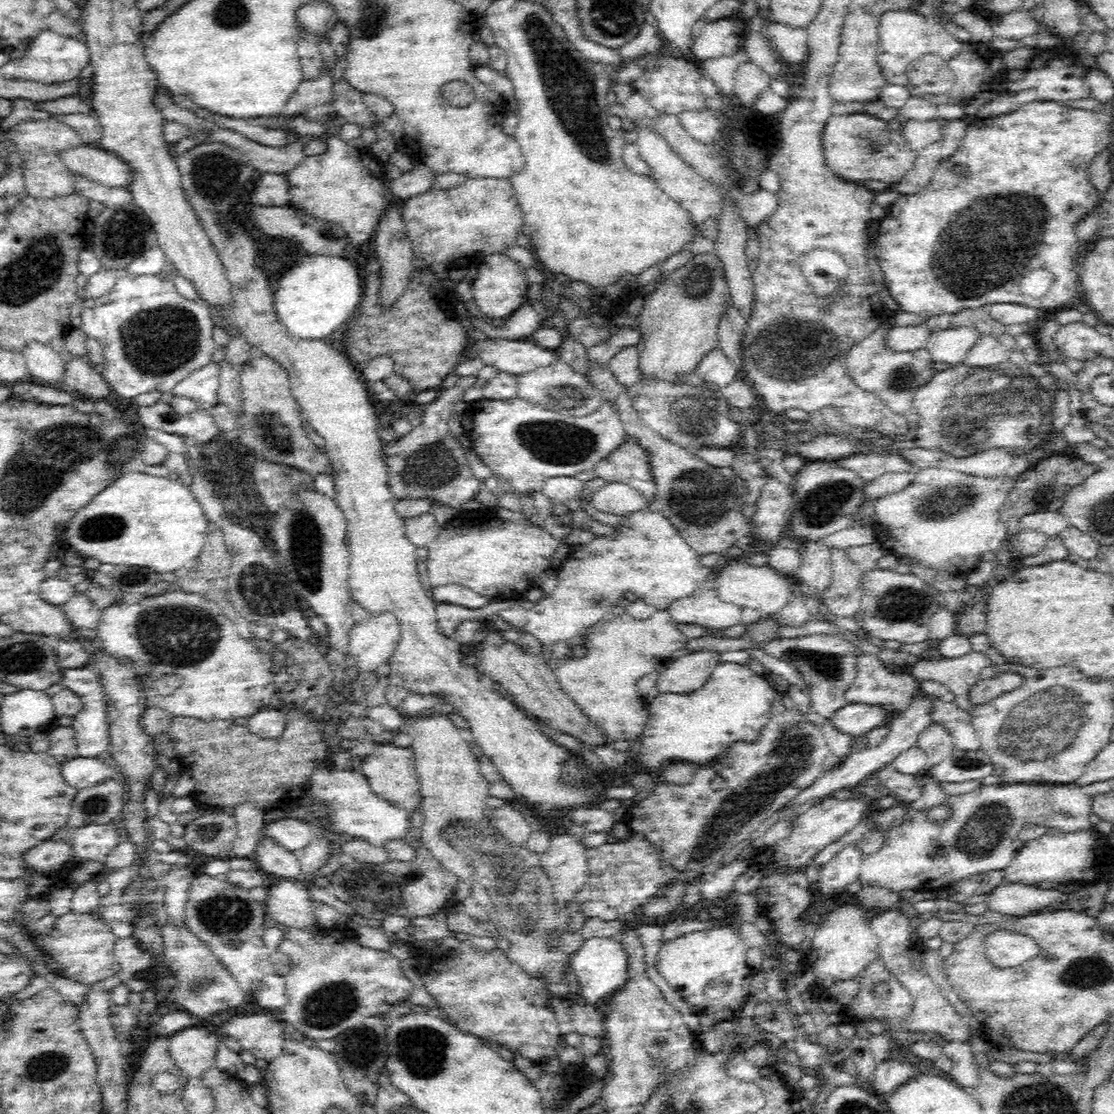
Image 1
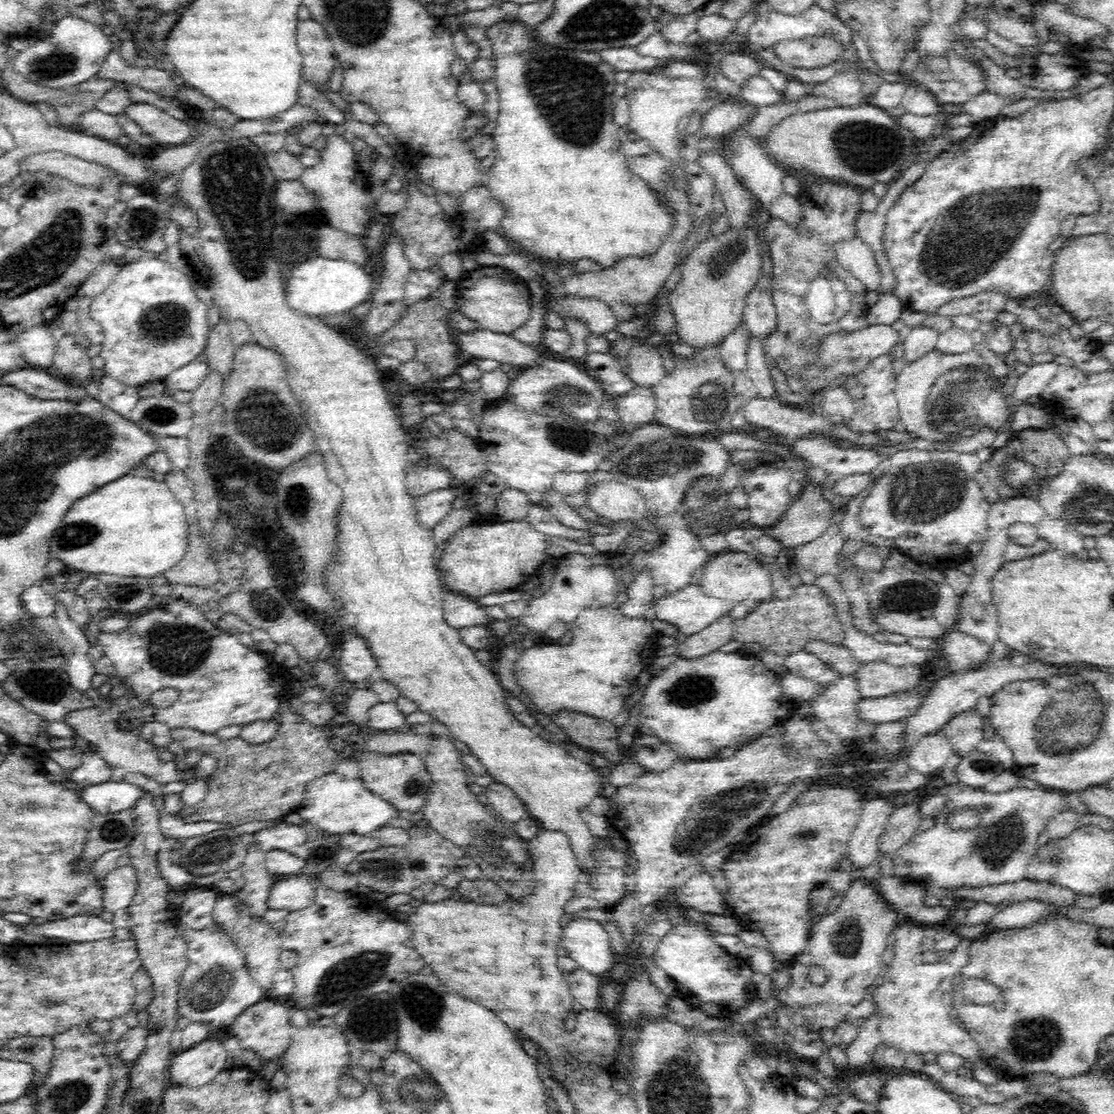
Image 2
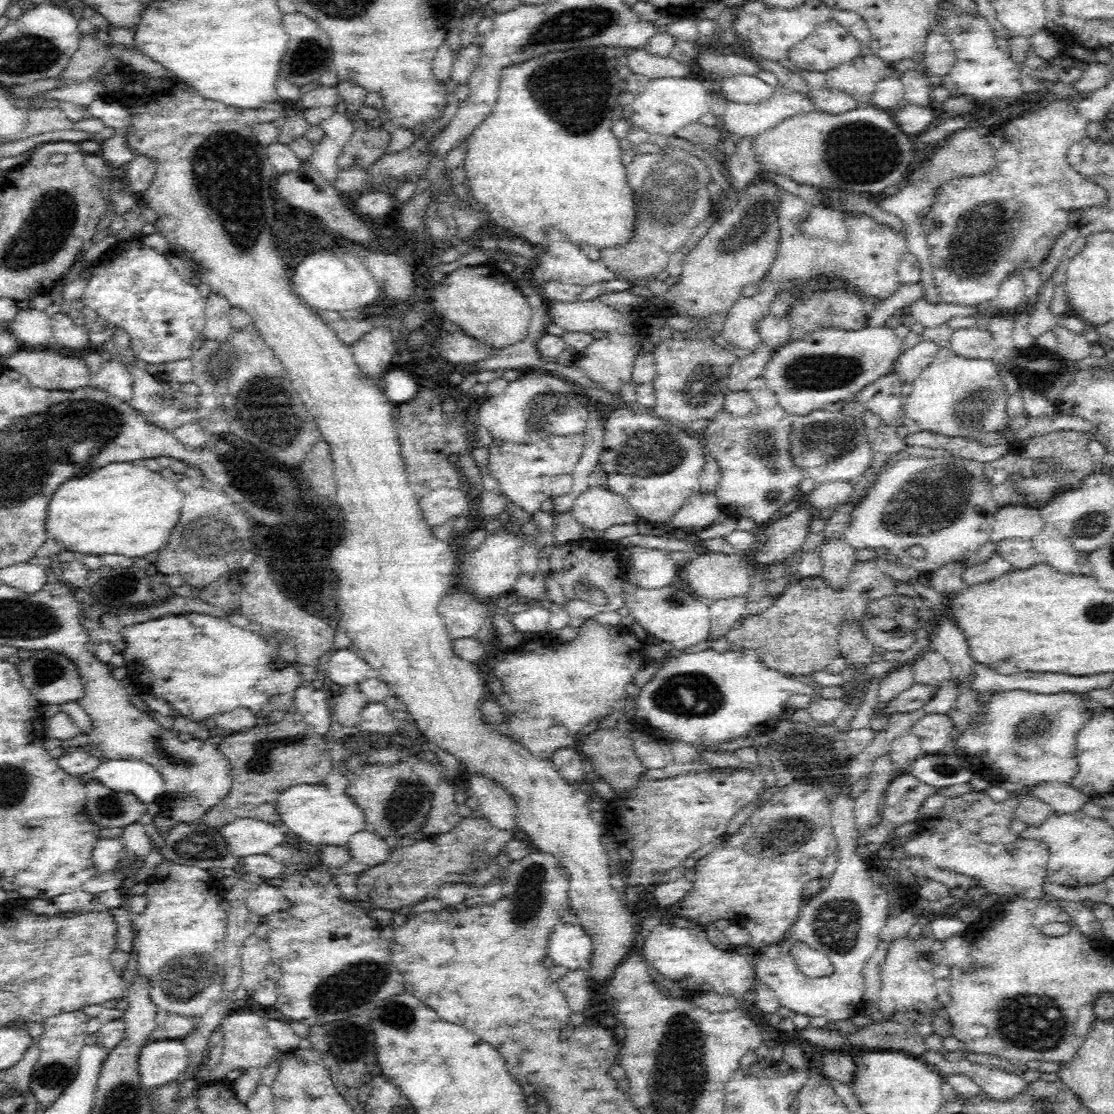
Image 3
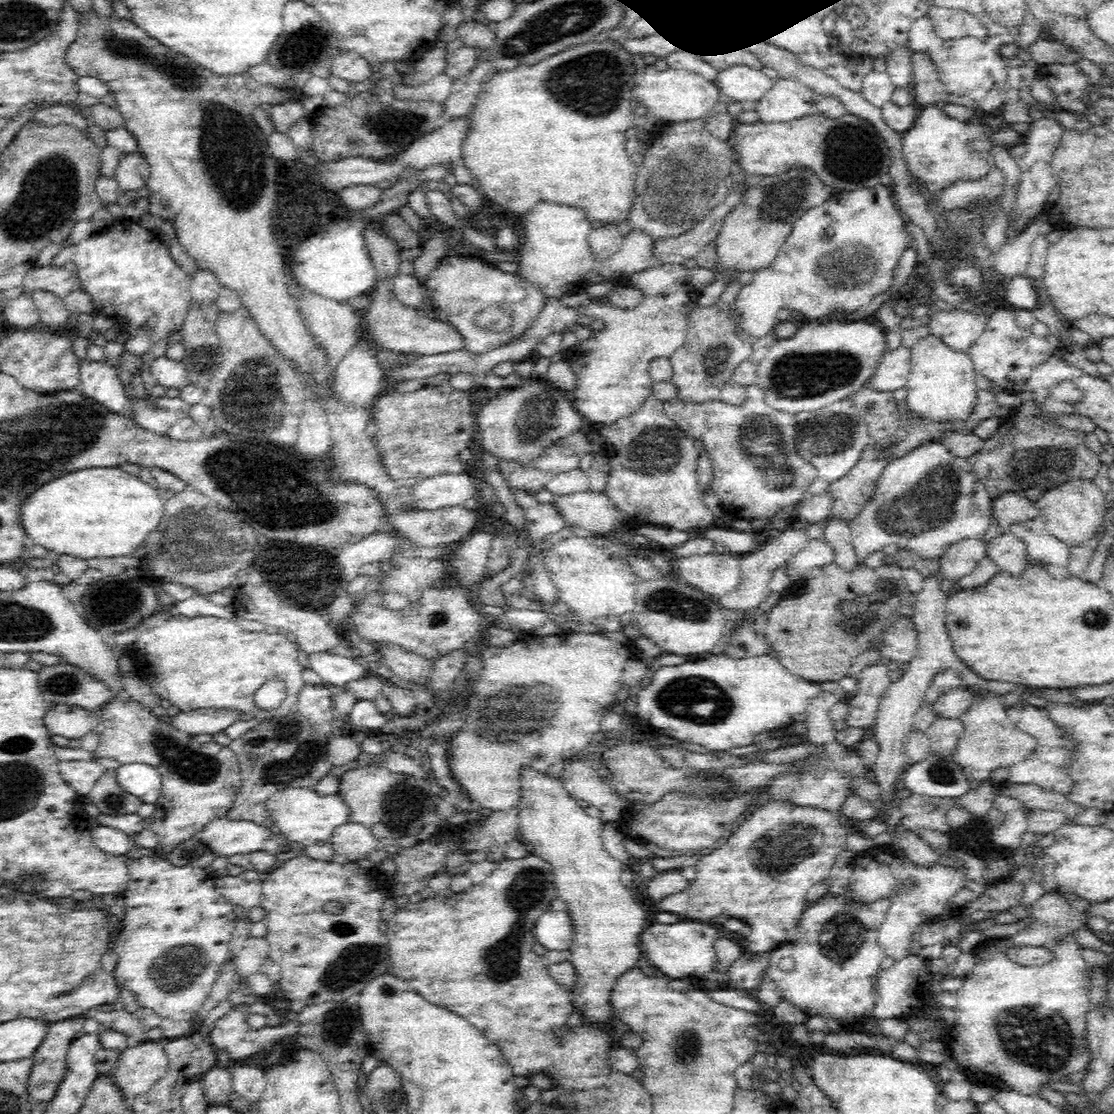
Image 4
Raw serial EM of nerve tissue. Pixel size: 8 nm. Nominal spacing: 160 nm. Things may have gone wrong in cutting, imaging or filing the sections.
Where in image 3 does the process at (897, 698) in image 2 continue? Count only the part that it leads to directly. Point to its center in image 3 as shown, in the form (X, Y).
(907, 702)

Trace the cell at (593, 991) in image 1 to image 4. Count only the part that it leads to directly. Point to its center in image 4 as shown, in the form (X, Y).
(555, 930)

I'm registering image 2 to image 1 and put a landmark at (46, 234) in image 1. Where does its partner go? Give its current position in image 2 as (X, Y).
(60, 231)

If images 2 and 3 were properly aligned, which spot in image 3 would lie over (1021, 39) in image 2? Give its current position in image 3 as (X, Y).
(1021, 32)

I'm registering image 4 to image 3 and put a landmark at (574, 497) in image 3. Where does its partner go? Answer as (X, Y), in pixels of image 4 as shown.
(575, 496)

